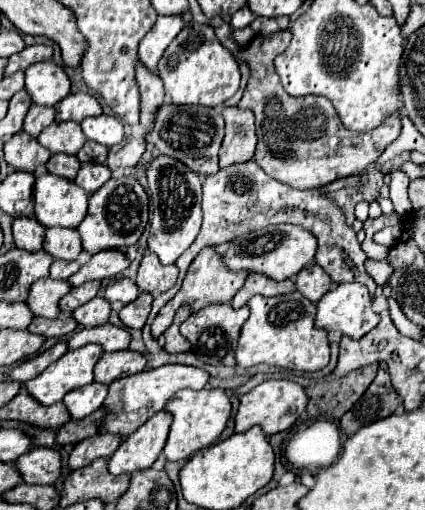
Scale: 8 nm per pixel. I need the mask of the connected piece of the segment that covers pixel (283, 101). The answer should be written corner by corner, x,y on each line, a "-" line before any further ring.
282,30
282,32
274,32
274,34
270,34
270,36
254,36
252,40
250,40
250,44
244,48
244,52
242,54
238,54
242,60
246,60
248,64
250,64
250,78
248,78
248,86
246,86
246,90
244,90
244,96
242,96
242,100
238,102
238,106
242,106
242,108
252,108
254,110
254,114
256,114
256,132
258,132
258,146
256,146
256,152
254,152
254,160
262,166
262,170
264,172
268,172
272,178
276,178
276,180
280,180
280,182
284,182
284,184
288,184
288,186
292,186
292,188
300,188
300,190
314,190
314,188
322,188
322,186
328,186
330,182
334,182
336,178
346,178
346,176
352,176
352,174
358,174
358,172
362,172
366,166
370,166
372,162
376,162
378,160
378,156
386,150
386,146
390,146
398,136
400,136
400,120
398,120
398,112
394,112
382,126
378,126
376,130
372,130
372,132
352,132
352,130
348,130
342,122
340,122
340,118
338,118
338,114
336,114
336,110
334,110
334,106
332,106
332,102
328,100
328,98
322,98
322,96
300,96
300,98
294,98
294,96
290,96
290,94
286,94
286,90
282,88
282,84
280,84
280,78
278,78
278,74
274,72
274,58
280,54
280,52
284,52
286,48
288,48
288,42
290,42
290,30

